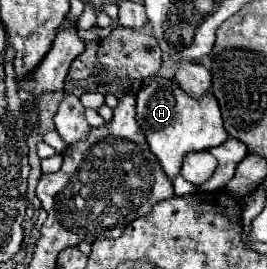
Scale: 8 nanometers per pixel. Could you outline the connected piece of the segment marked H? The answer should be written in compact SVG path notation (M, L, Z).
M156 78L146 84L136 96L136 114L150 152L158 158L164 174L174 180L180 174L182 160L188 152L208 150L222 144L228 134L222 126L222 114L214 94L208 94L200 100L192 100L174 80Z

